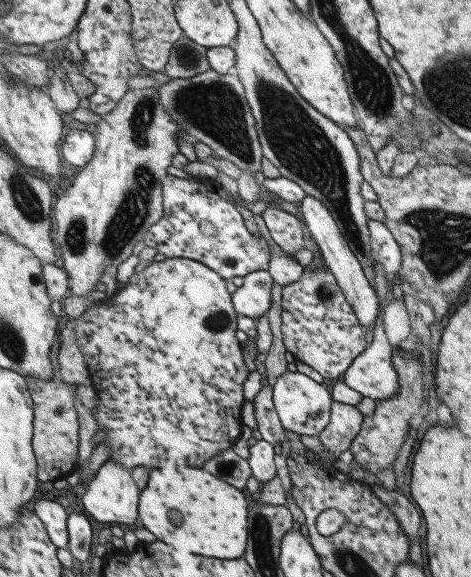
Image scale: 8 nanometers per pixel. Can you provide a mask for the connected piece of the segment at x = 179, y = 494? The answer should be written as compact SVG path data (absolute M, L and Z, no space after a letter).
M186 467L184 473L180 473L178 469L170 469L170 473L162 473L162 469L154 469L144 489L144 503L140 503L140 519L142 519L142 525L156 535L156 539L164 543L172 543L172 547L176 549L182 545L190 553L216 557L216 559L238 559L246 551L248 501L244 493L220 481L218 477L206 473L204 469Z

